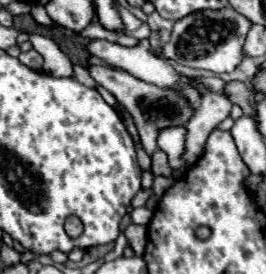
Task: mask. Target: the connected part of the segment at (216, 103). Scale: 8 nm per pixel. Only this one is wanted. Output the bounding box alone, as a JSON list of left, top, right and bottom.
[183,92,231,166]

